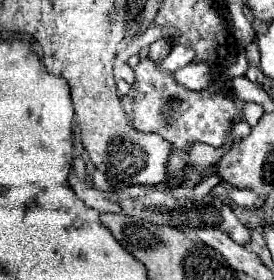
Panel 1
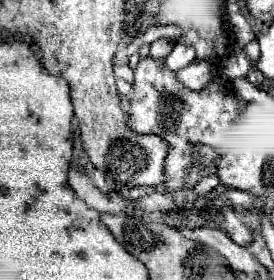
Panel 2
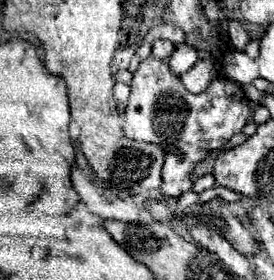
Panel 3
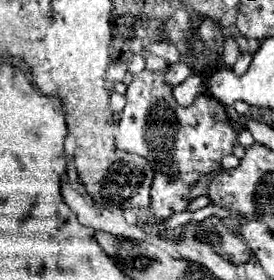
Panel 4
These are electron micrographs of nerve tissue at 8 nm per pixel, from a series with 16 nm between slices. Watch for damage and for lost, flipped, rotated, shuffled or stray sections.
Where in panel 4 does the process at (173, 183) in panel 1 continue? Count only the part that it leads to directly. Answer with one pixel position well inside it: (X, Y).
(183, 145)

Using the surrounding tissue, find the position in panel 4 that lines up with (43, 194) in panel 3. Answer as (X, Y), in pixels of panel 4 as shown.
(34, 210)

